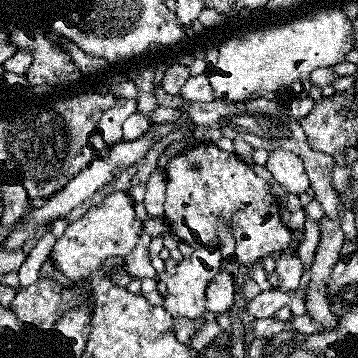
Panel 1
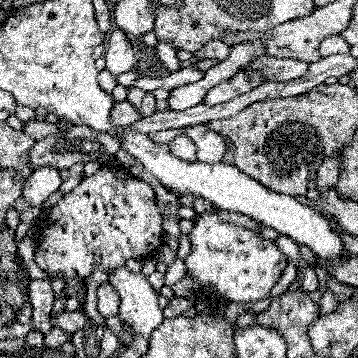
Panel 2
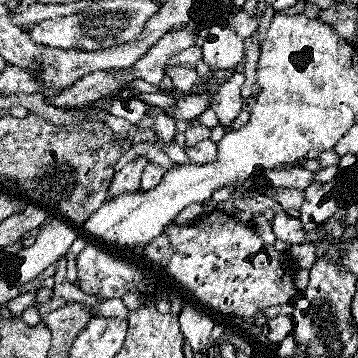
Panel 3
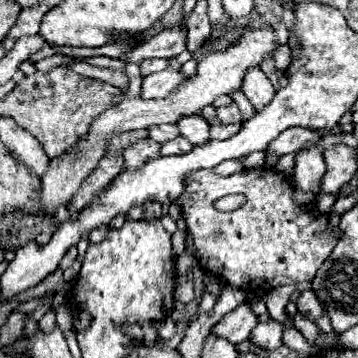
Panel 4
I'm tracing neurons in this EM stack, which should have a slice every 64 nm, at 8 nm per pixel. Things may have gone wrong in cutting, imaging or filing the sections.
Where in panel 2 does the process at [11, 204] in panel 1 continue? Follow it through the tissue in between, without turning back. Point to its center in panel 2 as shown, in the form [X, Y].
[328, 172]

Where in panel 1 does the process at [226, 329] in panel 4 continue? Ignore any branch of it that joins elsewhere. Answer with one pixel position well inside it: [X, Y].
[220, 295]

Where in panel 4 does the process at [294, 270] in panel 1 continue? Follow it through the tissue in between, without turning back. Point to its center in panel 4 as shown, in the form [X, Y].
[308, 304]

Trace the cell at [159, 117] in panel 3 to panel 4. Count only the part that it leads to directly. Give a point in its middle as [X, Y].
[195, 128]

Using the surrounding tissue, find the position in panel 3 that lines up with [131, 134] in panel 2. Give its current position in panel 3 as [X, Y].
[199, 175]

